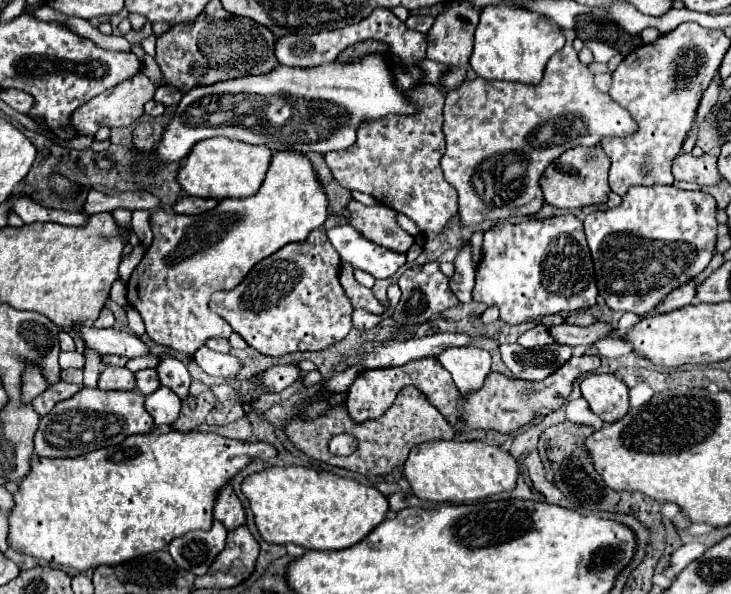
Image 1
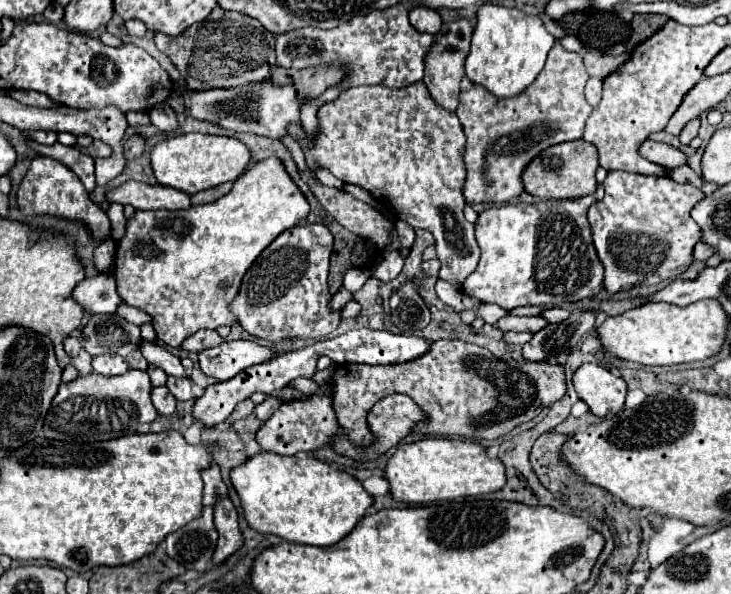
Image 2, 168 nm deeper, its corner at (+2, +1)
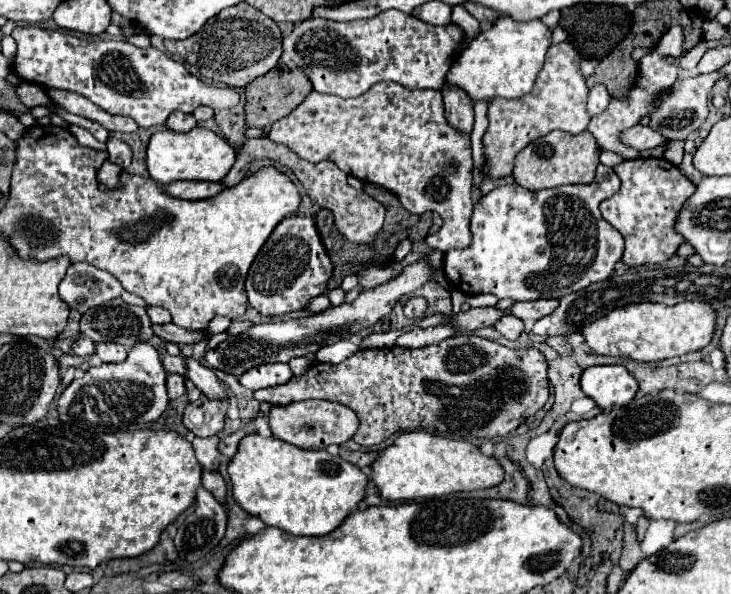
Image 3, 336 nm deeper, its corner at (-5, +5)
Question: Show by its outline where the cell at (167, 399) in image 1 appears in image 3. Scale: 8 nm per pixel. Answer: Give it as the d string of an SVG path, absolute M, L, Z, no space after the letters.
M167 375L167 391L169 391L169 399L177 399L181 395L185 395L185 385L183 385L185 377L181 375Z

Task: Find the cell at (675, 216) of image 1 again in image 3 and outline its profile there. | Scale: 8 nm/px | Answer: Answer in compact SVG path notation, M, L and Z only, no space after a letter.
M641 157L633 161L621 161L615 167L615 173L621 179L621 189L613 197L605 199L599 209L605 221L611 223L625 239L623 263L631 269L669 261L677 255L679 245L685 243L685 237L675 231L675 223L685 199L689 199L697 187L665 159Z

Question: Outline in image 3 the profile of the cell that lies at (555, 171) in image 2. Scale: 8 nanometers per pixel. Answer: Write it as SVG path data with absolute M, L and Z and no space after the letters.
M553 131L529 147L525 147L515 157L513 179L517 185L535 191L535 189L553 189L561 185L589 185L595 181L595 169L599 165L599 147L589 131L581 135L569 135L563 131Z

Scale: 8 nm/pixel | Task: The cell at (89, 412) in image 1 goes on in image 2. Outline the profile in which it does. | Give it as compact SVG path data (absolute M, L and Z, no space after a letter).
M130 369L114 377L96 373L80 375L74 381L60 385L46 415L44 433L48 439L60 441L108 441L136 433L142 423L152 423L158 415L150 391L150 377L140 369Z

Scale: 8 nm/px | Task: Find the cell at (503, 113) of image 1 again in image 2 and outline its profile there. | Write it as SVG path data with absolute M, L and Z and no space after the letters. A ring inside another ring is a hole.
M556 43L548 53L544 71L538 75L538 79L534 79L534 83L530 87L526 87L526 91L522 91L522 95L510 97L510 99L494 99L494 95L490 95L490 91L482 89L478 85L472 85L472 89L460 93L460 105L458 105L456 115L466 133L464 163L466 163L468 175L466 175L466 185L464 185L464 197L468 203L482 203L482 201L504 203L504 201L520 195L524 191L520 175L526 169L526 165L540 151L544 151L546 147L556 145L556 143L582 139L584 123L586 123L588 115L592 113L592 107L586 103L586 97L584 97L586 81L588 81L588 73L584 69L582 55L566 51ZM494 145L502 145L502 153L496 153L492 149Z

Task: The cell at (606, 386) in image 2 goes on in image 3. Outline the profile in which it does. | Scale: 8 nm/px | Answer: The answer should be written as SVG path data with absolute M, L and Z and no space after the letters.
M623 365L589 367L581 375L581 389L605 411L627 405L637 393L637 381Z

